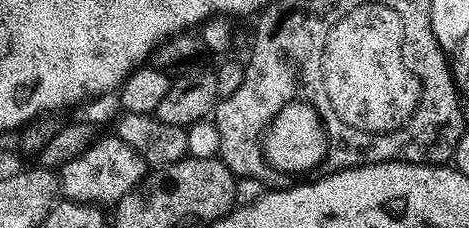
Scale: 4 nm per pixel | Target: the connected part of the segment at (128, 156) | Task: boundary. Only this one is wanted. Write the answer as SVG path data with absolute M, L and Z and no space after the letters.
M109 133L106 139L94 138L93 143L85 151L60 167L59 191L70 203L92 203L94 205L109 203L108 205L116 205L132 187L136 187L145 178L146 174L147 164L145 160L139 157L139 153L135 153L135 149L131 149L131 145L118 139L116 134Z

